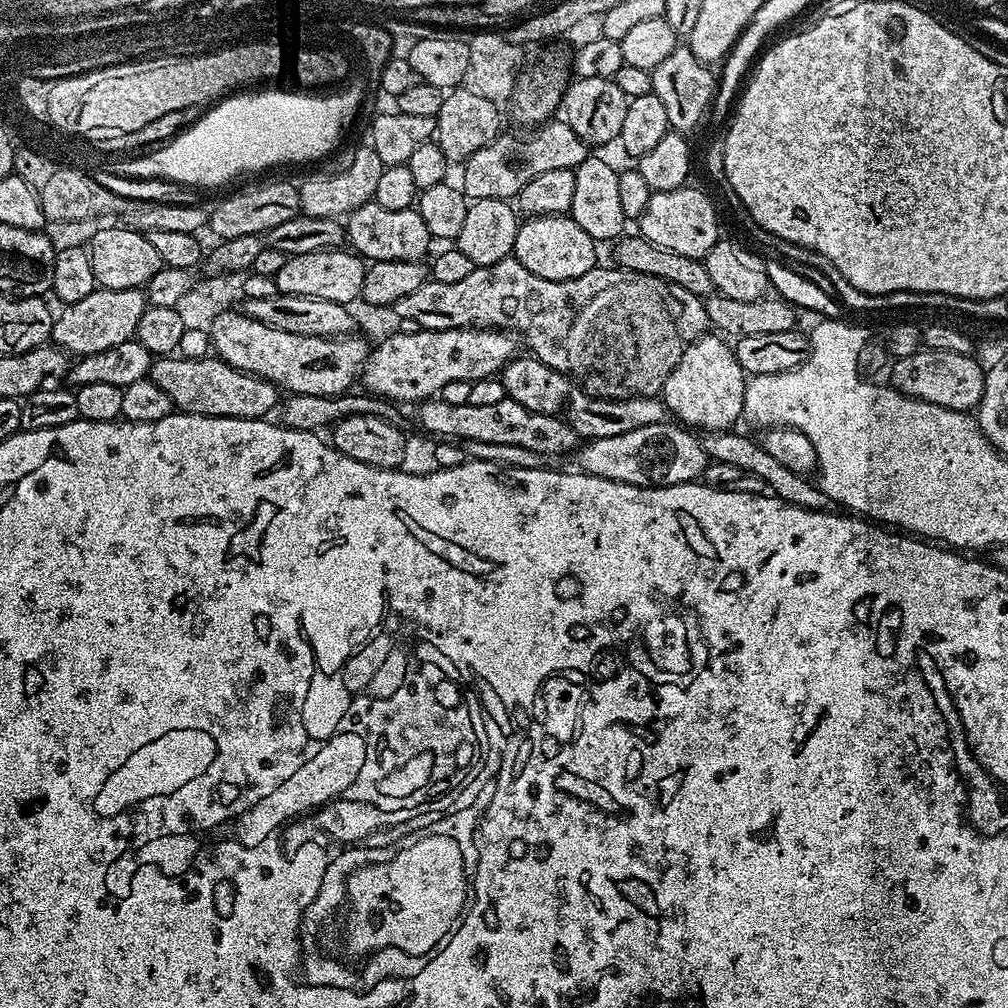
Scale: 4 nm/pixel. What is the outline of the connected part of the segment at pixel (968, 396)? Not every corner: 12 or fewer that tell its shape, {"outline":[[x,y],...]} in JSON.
{"outline":[[917,350],[890,384],[915,400],[971,413],[986,371],[975,355]]}

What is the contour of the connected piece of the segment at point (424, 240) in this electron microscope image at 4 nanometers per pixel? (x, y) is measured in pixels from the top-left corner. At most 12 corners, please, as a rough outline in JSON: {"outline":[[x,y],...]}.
{"outline":[[375,202],[348,213],[351,251],[423,261],[434,244],[415,207]]}

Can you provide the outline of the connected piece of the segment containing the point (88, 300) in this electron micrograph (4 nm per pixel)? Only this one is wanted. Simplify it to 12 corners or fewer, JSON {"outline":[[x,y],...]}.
{"outline":[[97,286],[55,313],[51,343],[76,358],[135,337],[148,297]]}

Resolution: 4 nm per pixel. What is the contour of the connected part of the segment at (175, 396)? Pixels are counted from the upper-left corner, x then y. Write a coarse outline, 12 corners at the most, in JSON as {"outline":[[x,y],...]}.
{"outline":[[212,354],[153,359],[150,379],[190,416],[258,420],[281,389]]}

